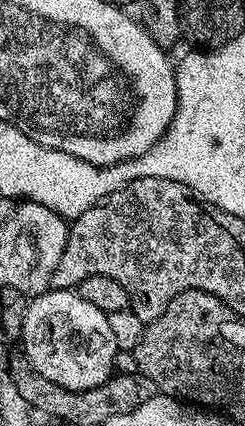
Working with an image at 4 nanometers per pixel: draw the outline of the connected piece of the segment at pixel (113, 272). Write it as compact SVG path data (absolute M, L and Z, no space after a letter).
M136 178L128 182L120 190L108 194L96 206L84 210L69 225L66 234L64 254L56 262L56 270L52 270L50 288L54 290L74 290L84 278L92 278L96 274L104 274L104 278L116 278L124 290L128 290L129 308L134 311L136 318L149 322L160 318L172 302L176 294L188 290L194 285L196 278L196 261L191 259L188 264L188 246L178 230L182 228L184 216L222 216L226 213L212 206L200 196L195 196L193 190L180 182L172 182L168 178Z

